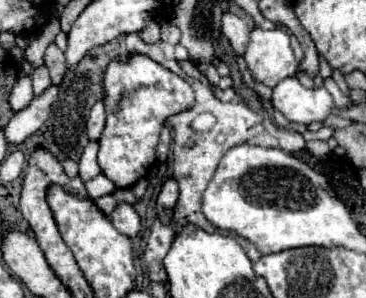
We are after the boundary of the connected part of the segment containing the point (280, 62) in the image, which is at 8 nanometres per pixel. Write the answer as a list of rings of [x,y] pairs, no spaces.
[[[254,28],[250,32],[244,60],[252,76],[270,88],[298,72],[298,60],[294,58],[290,36],[282,30]]]

